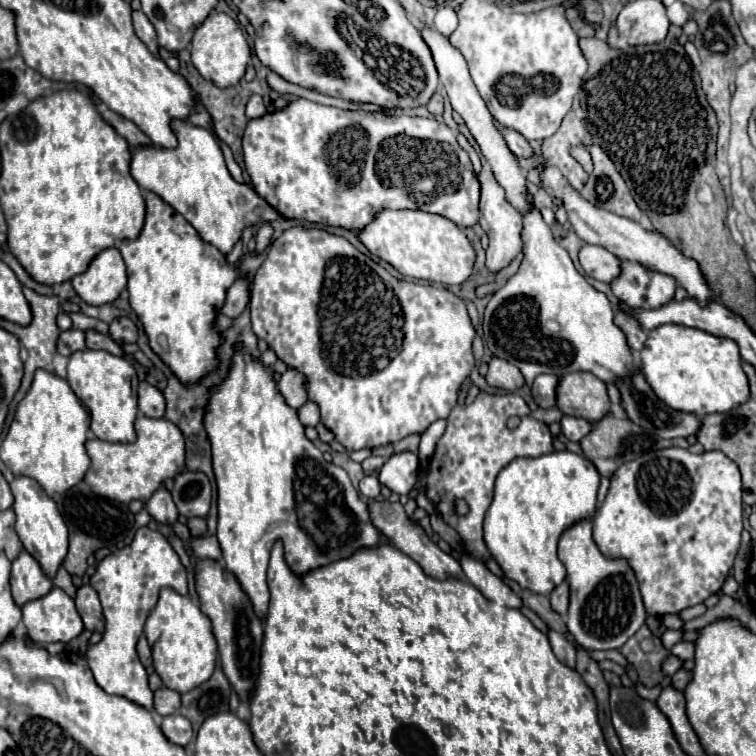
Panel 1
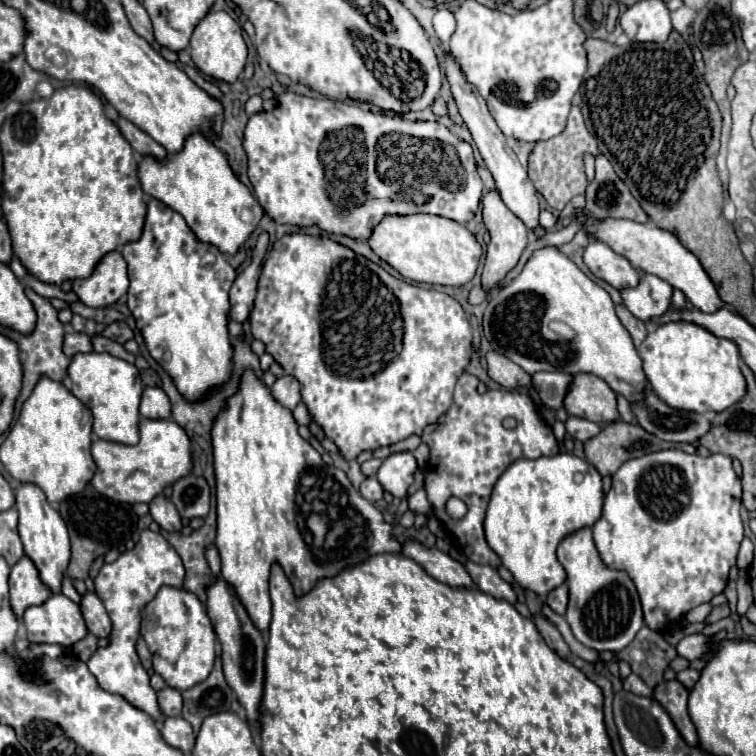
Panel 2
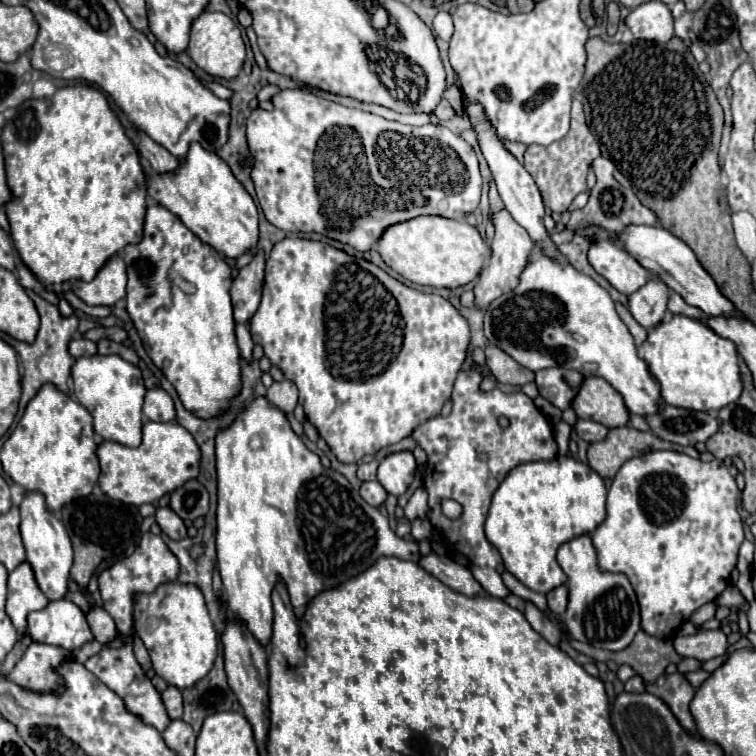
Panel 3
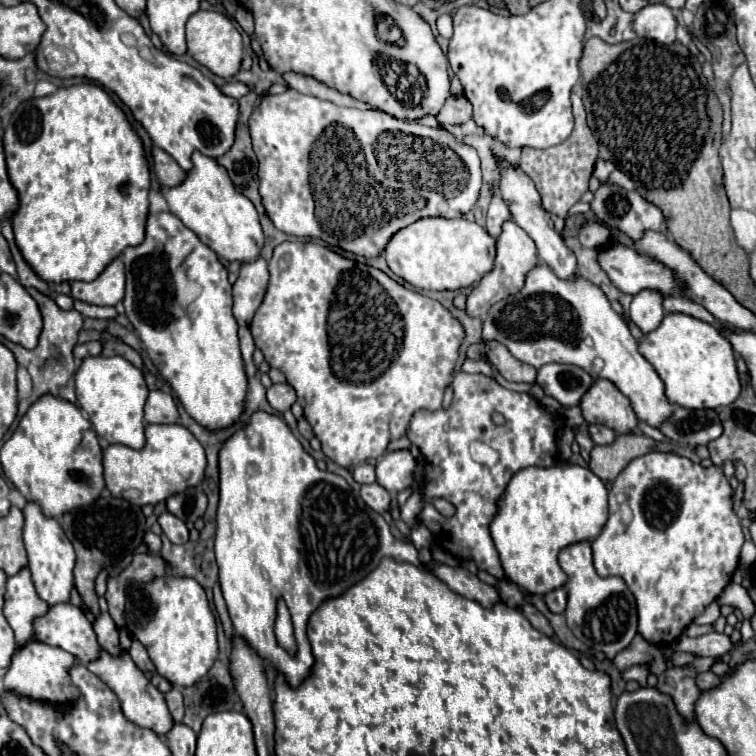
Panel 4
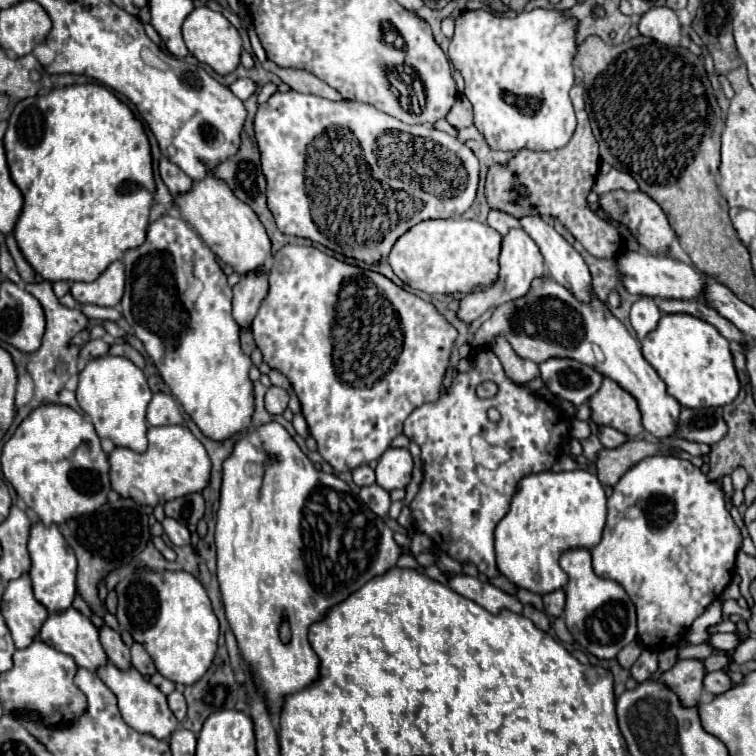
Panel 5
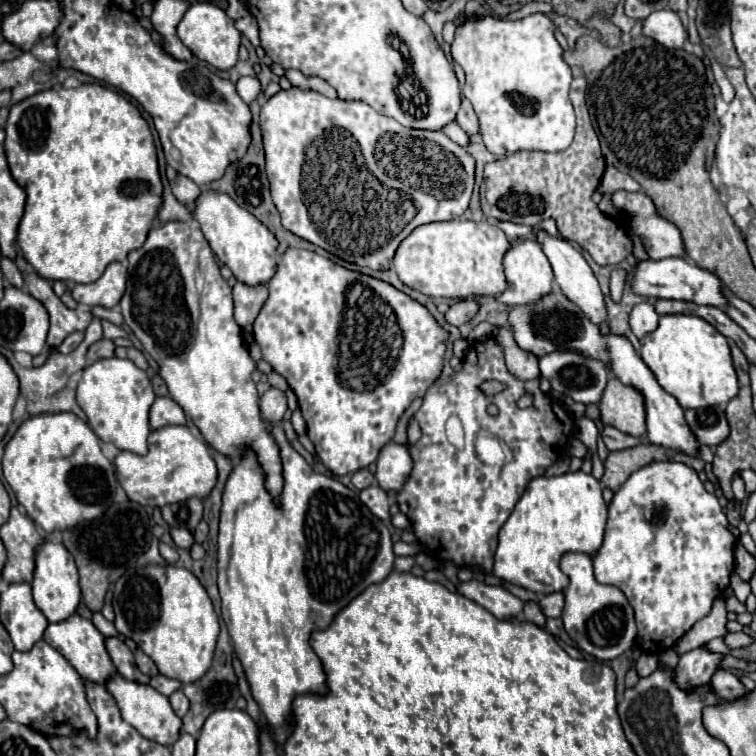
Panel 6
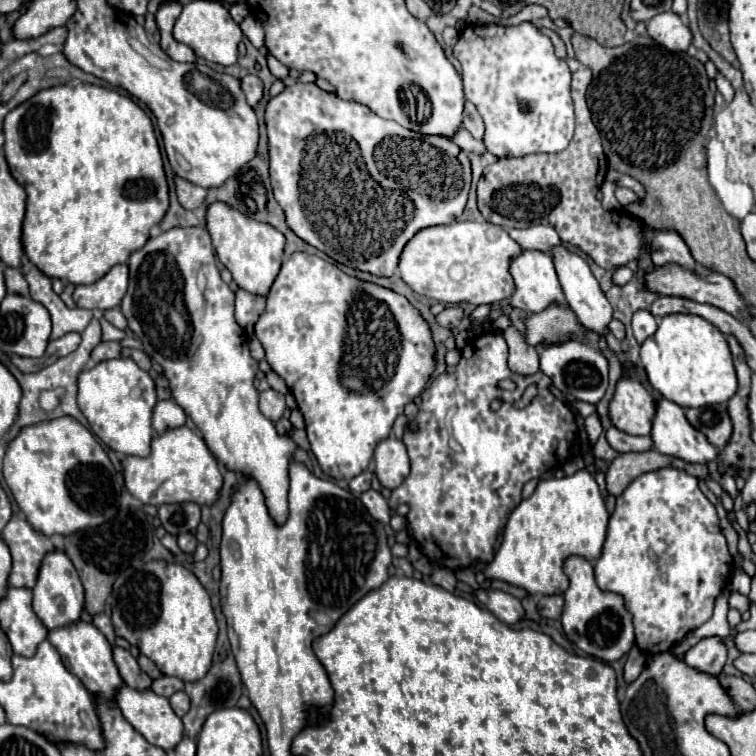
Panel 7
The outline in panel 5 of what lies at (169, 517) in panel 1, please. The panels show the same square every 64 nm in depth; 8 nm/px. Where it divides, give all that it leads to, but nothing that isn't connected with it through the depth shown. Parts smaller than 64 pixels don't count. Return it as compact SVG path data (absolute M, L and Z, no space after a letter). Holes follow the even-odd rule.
M164 518L162 526L164 526L164 532L168 534L168 538L174 546L188 546L190 544L190 532L184 524L180 524L172 518Z

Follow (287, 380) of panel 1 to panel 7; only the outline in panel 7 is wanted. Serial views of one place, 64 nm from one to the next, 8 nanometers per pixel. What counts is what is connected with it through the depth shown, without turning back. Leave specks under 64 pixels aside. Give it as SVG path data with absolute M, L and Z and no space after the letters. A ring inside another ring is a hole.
M266 390L266 392L260 392L260 410L262 414L272 420L272 422L278 422L286 410L286 404L284 404L284 396L276 390Z

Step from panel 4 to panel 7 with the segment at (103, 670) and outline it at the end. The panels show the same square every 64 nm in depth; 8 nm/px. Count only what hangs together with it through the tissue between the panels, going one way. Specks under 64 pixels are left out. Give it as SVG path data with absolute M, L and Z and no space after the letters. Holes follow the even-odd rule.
M122 686L116 700L118 700L118 708L122 710L124 718L134 726L134 730L138 730L150 744L162 748L164 752L172 752L180 742L180 738L184 738L182 720L174 714L174 710L170 708L170 702L164 696L158 696L152 690L140 692L140 690Z

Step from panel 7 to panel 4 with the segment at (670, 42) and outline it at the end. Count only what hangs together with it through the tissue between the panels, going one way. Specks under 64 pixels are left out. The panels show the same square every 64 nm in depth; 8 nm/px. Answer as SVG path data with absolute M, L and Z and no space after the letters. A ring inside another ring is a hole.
M652 4L652 6L642 8L634 16L632 26L634 26L634 32L642 38L650 38L660 44L676 42L678 22L676 22L674 12L664 4Z

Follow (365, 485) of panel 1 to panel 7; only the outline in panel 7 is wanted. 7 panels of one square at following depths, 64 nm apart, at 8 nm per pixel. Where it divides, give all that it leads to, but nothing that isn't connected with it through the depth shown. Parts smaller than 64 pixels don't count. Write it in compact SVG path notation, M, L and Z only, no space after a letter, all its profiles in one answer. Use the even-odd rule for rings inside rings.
M368 490L360 496L362 504L366 506L366 510L372 514L372 518L376 518L378 522L382 524L388 524L390 520L390 508L388 508L388 502L384 500L384 496L376 490Z

